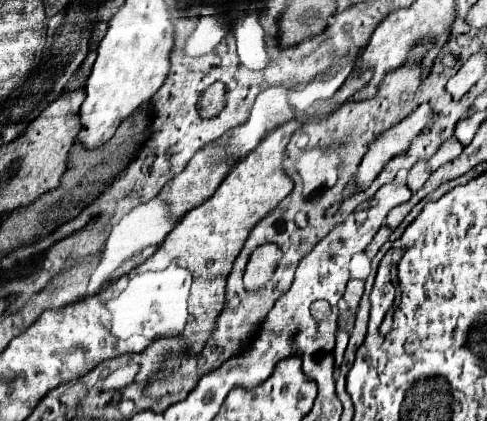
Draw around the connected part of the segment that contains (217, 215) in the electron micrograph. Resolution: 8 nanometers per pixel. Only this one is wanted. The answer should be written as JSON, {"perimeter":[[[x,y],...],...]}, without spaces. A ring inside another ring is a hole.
{"perimeter":[[[289,121],[273,129],[239,165],[229,171],[229,175],[205,203],[191,209],[179,221],[159,249],[149,257],[153,263],[161,263],[161,267],[187,267],[191,271],[193,281],[189,295],[189,319],[181,335],[189,341],[193,355],[203,351],[207,339],[215,331],[217,315],[225,305],[225,279],[229,277],[229,271],[233,269],[245,239],[249,237],[249,231],[293,189],[293,181],[285,175],[281,165],[285,159],[285,145],[299,125],[299,121]]]}

